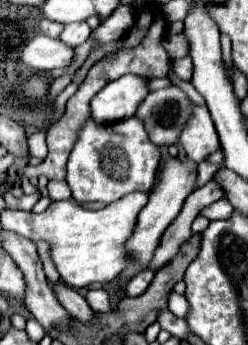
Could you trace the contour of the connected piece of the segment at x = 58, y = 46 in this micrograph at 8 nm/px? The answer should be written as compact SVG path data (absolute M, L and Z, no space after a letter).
M39 33L25 43L25 47L19 53L19 59L35 71L67 69L73 59L73 49L65 47L59 39L51 39Z

